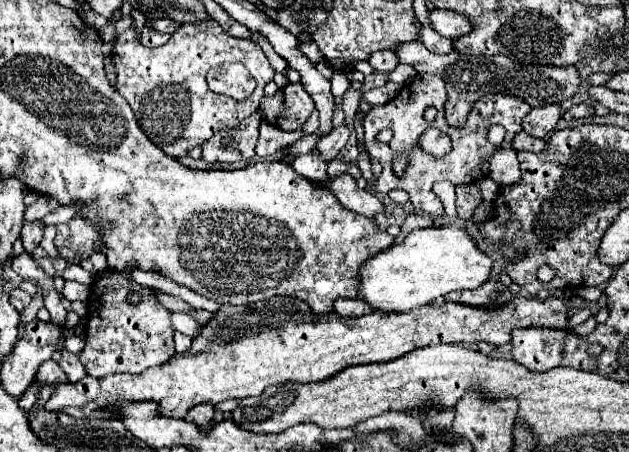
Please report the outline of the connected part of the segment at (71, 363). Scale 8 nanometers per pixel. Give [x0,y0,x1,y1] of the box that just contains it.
[59,349,85,383]

